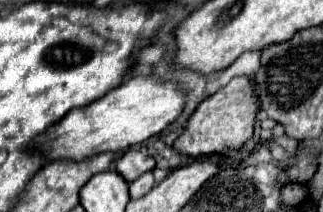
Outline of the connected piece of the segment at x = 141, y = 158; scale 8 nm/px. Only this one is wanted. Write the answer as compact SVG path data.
M128 150L124 152L124 156L116 162L116 170L128 180L136 180L138 176L142 176L148 170L154 170L156 162L150 154L146 154L144 150Z

